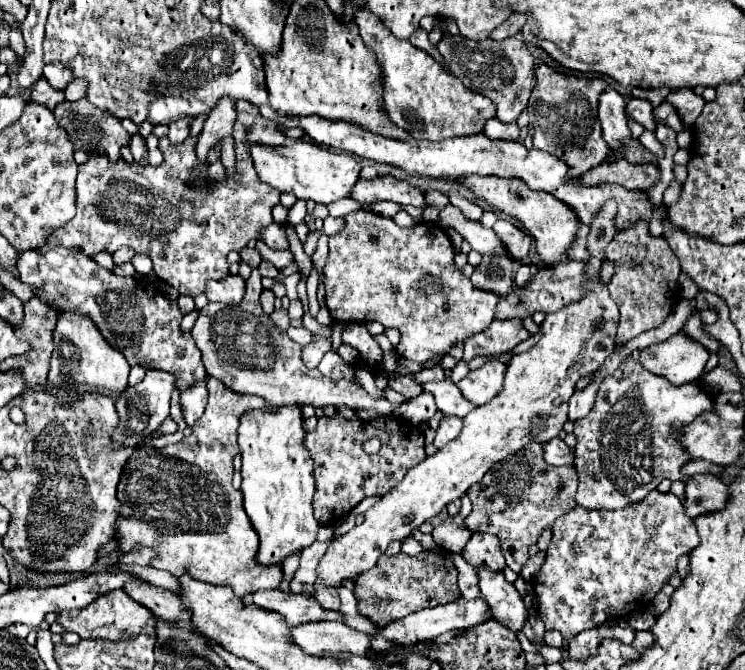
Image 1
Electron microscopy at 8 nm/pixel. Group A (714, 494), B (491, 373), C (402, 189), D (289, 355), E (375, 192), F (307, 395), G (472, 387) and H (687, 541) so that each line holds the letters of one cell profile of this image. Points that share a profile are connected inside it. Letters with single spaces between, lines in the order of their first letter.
A
B G
C E
D F
H

